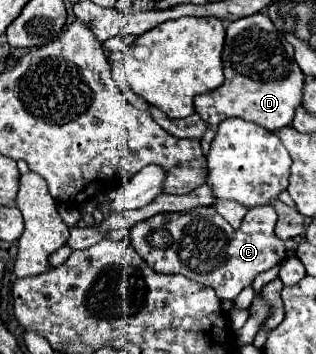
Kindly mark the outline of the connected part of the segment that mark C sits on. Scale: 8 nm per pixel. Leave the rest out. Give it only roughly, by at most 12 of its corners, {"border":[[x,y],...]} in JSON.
{"border":[[273,205],[233,229],[213,207],[133,225],[157,273],[235,299],[287,257]]}

